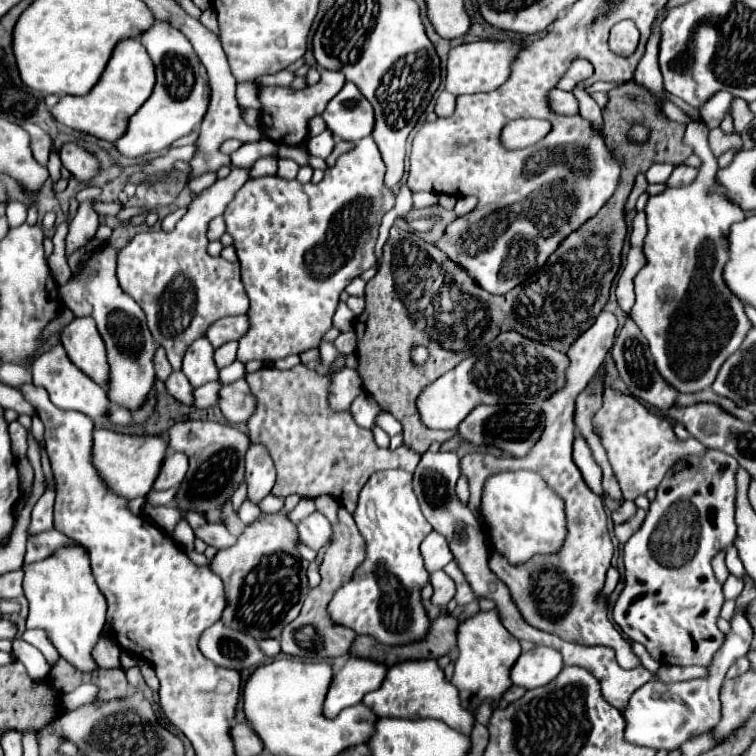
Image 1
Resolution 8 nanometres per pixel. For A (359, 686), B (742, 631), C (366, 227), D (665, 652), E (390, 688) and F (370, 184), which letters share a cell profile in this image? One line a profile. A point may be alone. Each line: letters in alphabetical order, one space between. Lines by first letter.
A
B
C F
D
E

